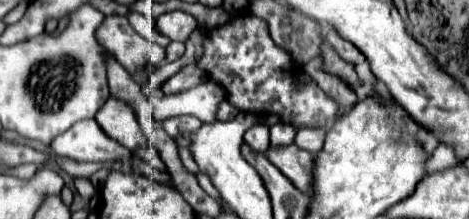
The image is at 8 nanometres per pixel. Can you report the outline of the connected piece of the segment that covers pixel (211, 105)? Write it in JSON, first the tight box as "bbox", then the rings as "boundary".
{"bbox":[153,81,227,123],"boundary":[[[205,81],[179,95],[167,95],[167,97],[153,99],[153,117],[157,121],[163,121],[173,115],[191,113],[203,123],[207,121],[211,123],[211,121],[217,121],[215,117],[217,107],[225,99],[227,99],[227,91],[219,83]]]}

